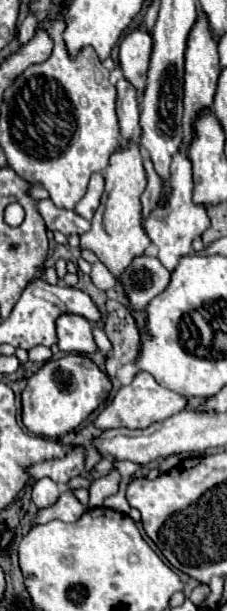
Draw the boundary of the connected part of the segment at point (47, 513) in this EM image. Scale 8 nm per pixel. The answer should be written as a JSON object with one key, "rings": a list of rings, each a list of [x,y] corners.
{"rings":[[[66,490],[66,492],[62,492],[60,500],[58,500],[54,506],[36,512],[36,524],[46,524],[46,522],[50,522],[50,520],[76,522],[76,520],[78,520],[82,514],[86,514],[88,510],[90,510],[88,506],[80,504],[78,498],[76,498],[70,490]]]}

